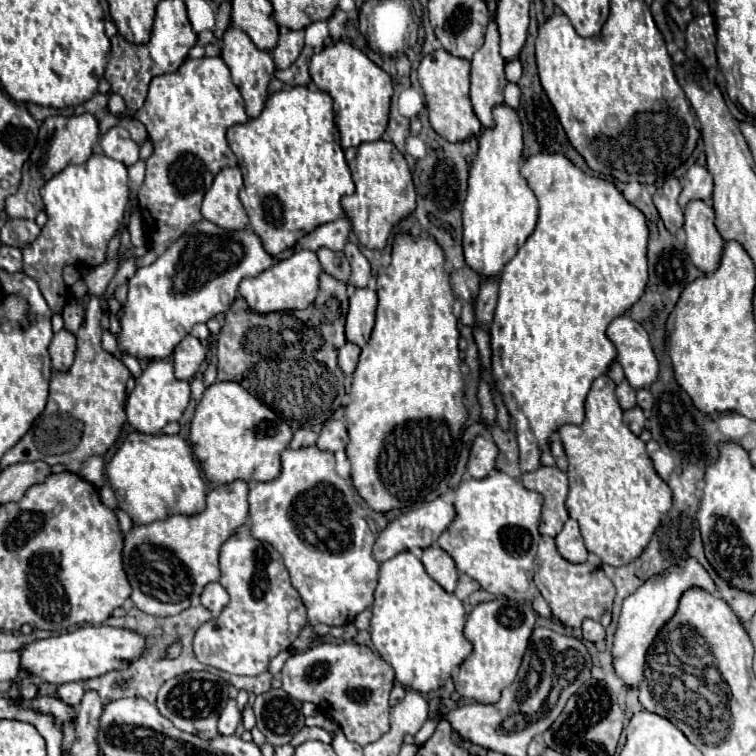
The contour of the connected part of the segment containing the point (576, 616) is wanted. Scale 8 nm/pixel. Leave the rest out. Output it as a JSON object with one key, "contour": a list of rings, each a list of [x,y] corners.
{"contour":[[[542,536],[538,554],[534,558],[534,582],[548,602],[552,614],[556,620],[560,620],[566,628],[580,628],[584,618],[600,620],[600,616],[608,610],[612,610],[612,600],[614,600],[614,584],[606,578],[600,566],[594,566],[590,562],[582,564],[572,564],[564,560],[554,544],[554,538]]]}

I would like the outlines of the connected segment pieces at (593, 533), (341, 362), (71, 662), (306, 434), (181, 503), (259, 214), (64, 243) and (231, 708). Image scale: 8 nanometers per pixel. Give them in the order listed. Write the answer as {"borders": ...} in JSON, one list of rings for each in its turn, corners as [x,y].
{"borders":[[[[604,374],[592,382],[582,424],[558,428],[568,458],[566,510],[580,524],[584,546],[604,564],[624,566],[648,546],[662,516],[672,506],[672,490],[658,476],[646,444],[622,422],[614,382]]],[[[346,342],[340,350],[338,350],[338,366],[342,368],[342,372],[346,376],[352,376],[358,364],[358,356],[360,356],[360,348],[352,342]]],[[[82,626],[62,636],[24,644],[24,648],[20,648],[18,652],[20,668],[24,668],[30,676],[38,676],[44,682],[60,686],[64,682],[82,682],[88,678],[96,678],[110,670],[122,670],[142,654],[142,648],[144,638],[132,630],[112,626]]],[[[300,428],[300,430],[294,432],[294,438],[292,438],[292,442],[290,442],[290,448],[296,450],[296,448],[314,446],[314,444],[316,444],[316,438],[318,438],[318,436],[316,436],[312,430],[304,430],[304,428]]],[[[130,432],[108,462],[106,476],[116,492],[118,506],[132,518],[134,524],[150,524],[174,514],[198,514],[206,506],[206,484],[188,442],[178,434],[148,436],[142,432]]],[[[292,86],[288,90],[270,94],[258,118],[250,118],[244,124],[234,124],[226,132],[228,144],[236,154],[240,170],[244,174],[240,200],[248,212],[250,228],[262,238],[264,248],[270,254],[280,254],[314,228],[342,218],[344,210],[340,206],[340,200],[342,196],[354,192],[350,168],[340,148],[338,128],[334,124],[332,102],[334,100],[328,92],[312,90],[308,86]]],[[[92,154],[84,164],[70,164],[56,174],[44,184],[40,194],[48,222],[42,226],[40,236],[22,250],[24,272],[38,282],[52,312],[62,312],[68,298],[68,288],[62,280],[62,268],[102,264],[108,242],[118,230],[124,228],[124,208],[130,196],[126,166],[118,160],[106,158],[104,154]]],[[[230,698],[228,704],[226,704],[226,708],[224,708],[222,714],[220,714],[218,732],[220,732],[220,734],[234,734],[234,730],[236,730],[236,726],[238,726],[240,718],[242,718],[242,716],[240,716],[238,704],[236,704],[234,698]]]]}

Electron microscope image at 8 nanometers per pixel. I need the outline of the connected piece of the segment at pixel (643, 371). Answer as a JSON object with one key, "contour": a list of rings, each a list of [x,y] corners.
{"contour":[[[618,316],[610,322],[606,336],[616,346],[616,360],[622,364],[632,388],[650,386],[658,376],[658,360],[652,352],[648,332],[630,316]]]}

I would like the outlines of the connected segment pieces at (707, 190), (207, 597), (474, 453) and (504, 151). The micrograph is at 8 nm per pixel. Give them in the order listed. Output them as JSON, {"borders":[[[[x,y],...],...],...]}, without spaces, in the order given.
{"borders":[[[[694,164],[684,176],[684,188],[678,198],[678,204],[684,208],[690,200],[704,200],[712,198],[712,176],[706,166]]],[[[212,582],[212,584],[208,584],[204,588],[204,592],[202,592],[202,606],[208,608],[214,618],[222,612],[222,608],[226,604],[228,604],[228,592],[218,582]]],[[[476,436],[470,448],[470,460],[468,460],[468,474],[472,478],[486,478],[496,468],[496,456],[498,448],[490,436]]],[[[506,104],[496,106],[494,108],[494,122],[496,122],[496,126],[492,130],[484,130],[484,134],[480,136],[478,154],[476,154],[476,158],[472,162],[472,168],[470,168],[468,194],[466,194],[466,200],[464,200],[464,206],[462,206],[462,220],[464,220],[464,260],[480,276],[498,276],[502,272],[504,264],[508,264],[508,260],[512,260],[512,256],[518,252],[518,248],[524,244],[524,240],[532,234],[532,230],[536,226],[536,220],[538,220],[538,200],[536,200],[534,192],[528,188],[528,182],[520,174],[520,164],[522,164],[522,126],[520,126],[520,120],[518,120],[518,112],[512,110],[512,108],[508,108]]]]}

